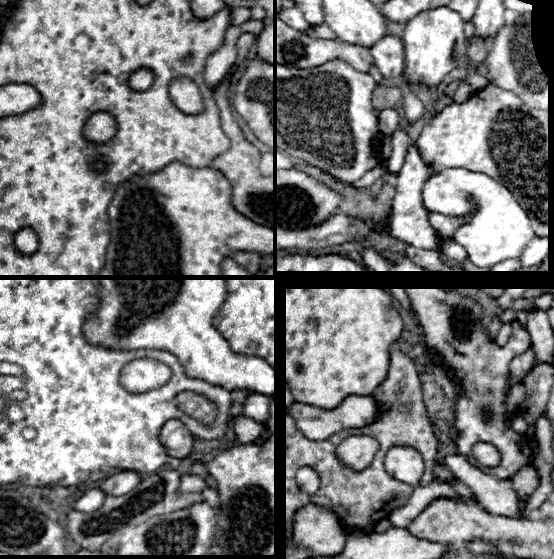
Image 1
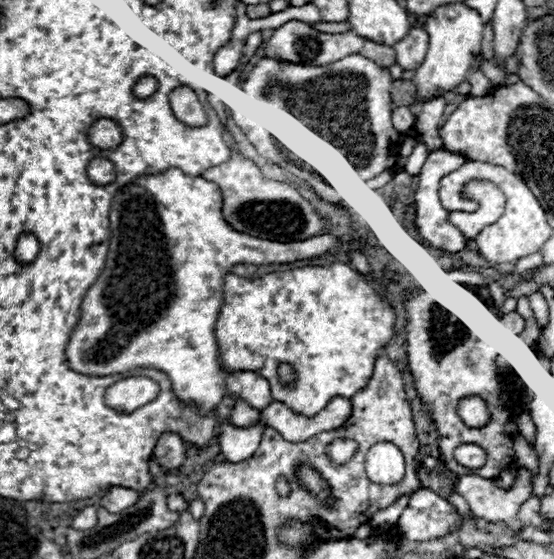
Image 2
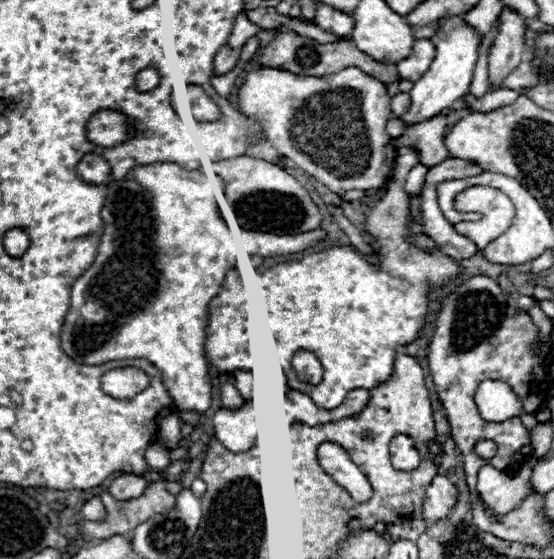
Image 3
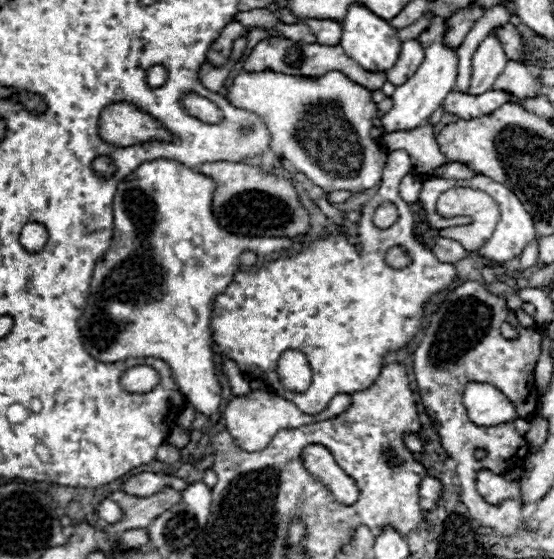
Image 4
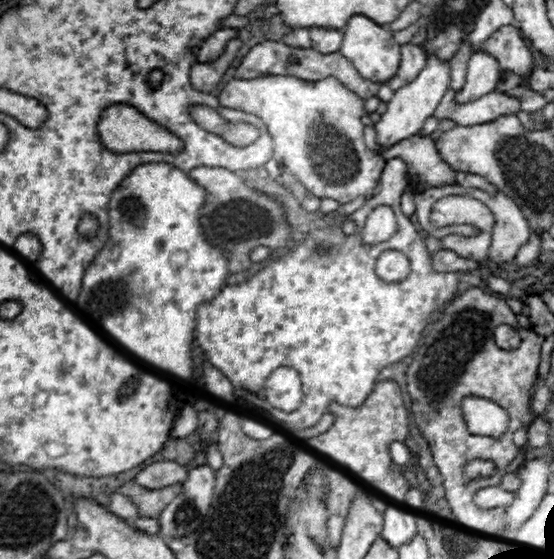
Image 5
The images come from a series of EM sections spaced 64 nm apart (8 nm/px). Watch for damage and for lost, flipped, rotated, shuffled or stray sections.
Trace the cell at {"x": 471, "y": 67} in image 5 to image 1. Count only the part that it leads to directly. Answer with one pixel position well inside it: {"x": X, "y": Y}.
{"x": 490, "y": 18}

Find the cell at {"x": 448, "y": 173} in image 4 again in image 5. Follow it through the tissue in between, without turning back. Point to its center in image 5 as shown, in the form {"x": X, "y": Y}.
{"x": 469, "y": 181}

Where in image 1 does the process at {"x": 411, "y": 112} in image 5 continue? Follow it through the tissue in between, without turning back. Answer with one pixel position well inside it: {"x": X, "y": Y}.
{"x": 434, "y": 41}

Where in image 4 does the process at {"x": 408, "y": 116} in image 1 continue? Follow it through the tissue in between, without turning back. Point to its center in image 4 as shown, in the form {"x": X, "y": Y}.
{"x": 421, "y": 144}

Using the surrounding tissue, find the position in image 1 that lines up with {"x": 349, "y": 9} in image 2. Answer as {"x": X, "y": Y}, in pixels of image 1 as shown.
{"x": 328, "y": 15}

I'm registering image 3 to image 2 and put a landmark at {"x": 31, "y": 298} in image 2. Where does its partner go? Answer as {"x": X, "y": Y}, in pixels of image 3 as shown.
{"x": 23, "y": 289}

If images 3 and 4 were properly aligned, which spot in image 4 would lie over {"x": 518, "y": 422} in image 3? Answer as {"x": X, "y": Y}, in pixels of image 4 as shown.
{"x": 509, "y": 424}

